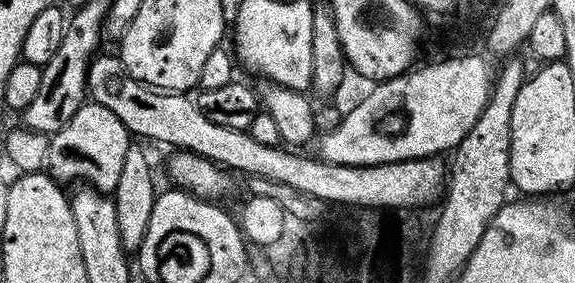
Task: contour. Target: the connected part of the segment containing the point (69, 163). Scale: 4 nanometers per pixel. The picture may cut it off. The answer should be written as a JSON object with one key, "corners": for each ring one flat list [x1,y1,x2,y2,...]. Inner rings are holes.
{"corners":[[91,102,84,103,62,126,62,130,51,133,48,141,46,168,53,180,61,186,69,186,75,180,81,185,105,194,115,193,118,178,122,174,122,162,130,143,130,133,126,126,106,106]]}

